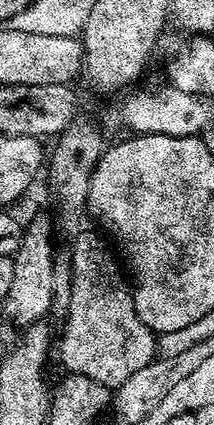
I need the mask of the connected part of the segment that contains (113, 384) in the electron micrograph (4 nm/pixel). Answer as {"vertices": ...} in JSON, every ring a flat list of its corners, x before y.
{"vertices":[[83,232,75,240,75,249,71,252,71,257,69,257,69,263,71,265,71,306,69,308,69,314,67,315,65,323,62,325,63,328,63,341,58,341,57,344,57,356,63,359,63,364,67,367,66,371,68,373,76,372,81,374,85,378,93,378,93,382,101,382,102,384,107,385,108,388,115,390,120,384,125,382,127,378,132,377,137,370,140,370,141,367,150,363,152,360,156,359,157,356,157,336,156,333,151,331,151,328,145,324,145,322,139,320,139,315,135,309,135,297,129,291,129,284,123,281,123,272,119,269,120,261,117,259,116,253,110,252,107,249,107,244,98,236,95,232]]}

